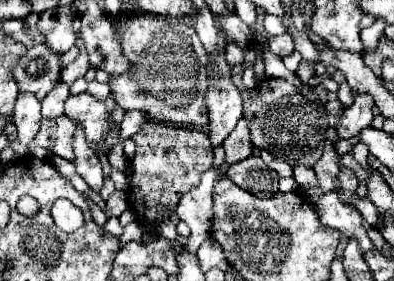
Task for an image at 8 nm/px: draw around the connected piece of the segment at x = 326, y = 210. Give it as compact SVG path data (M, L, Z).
M328 191L316 201L312 201L312 209L316 211L316 215L324 225L340 231L342 247L350 237L356 237L360 241L362 251L370 251L374 247L366 229L362 227L362 215L358 213L358 209L350 203L342 203L336 191Z

